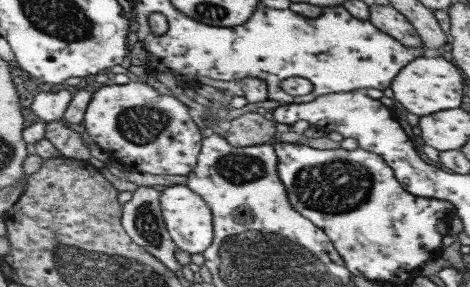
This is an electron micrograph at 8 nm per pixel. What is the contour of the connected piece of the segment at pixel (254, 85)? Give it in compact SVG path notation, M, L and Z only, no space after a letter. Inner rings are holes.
M195 76L199 83L208 85L231 95L243 96L248 103L261 102L266 99L266 84L255 77L245 77L237 80L213 80L203 76Z

